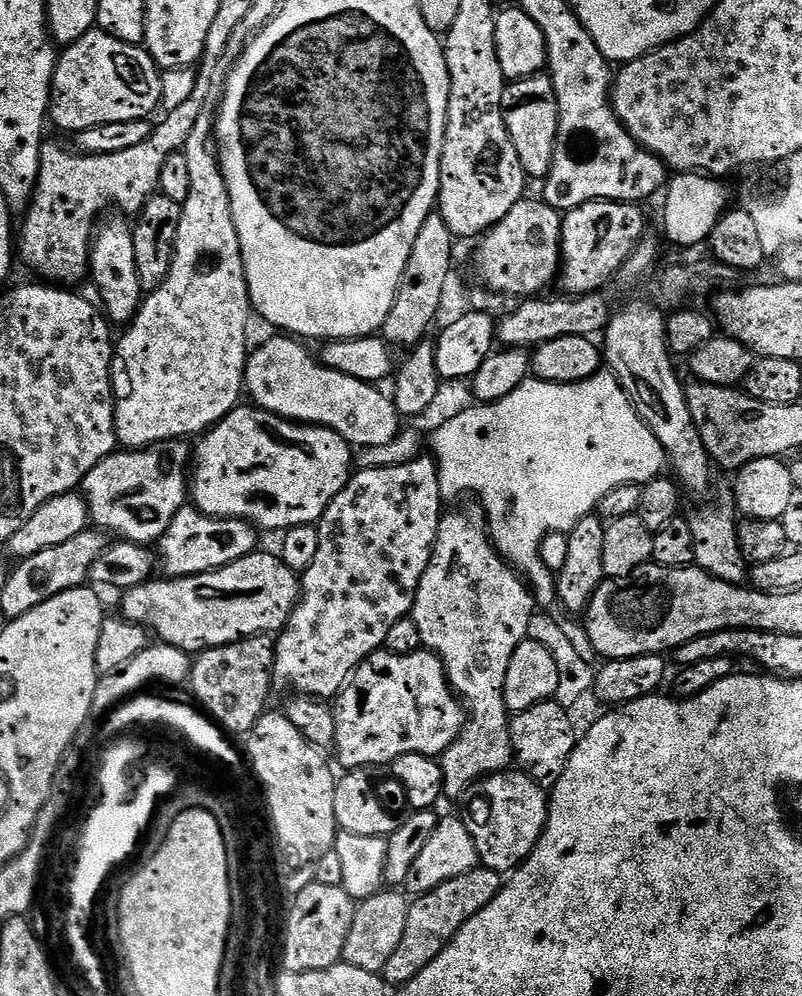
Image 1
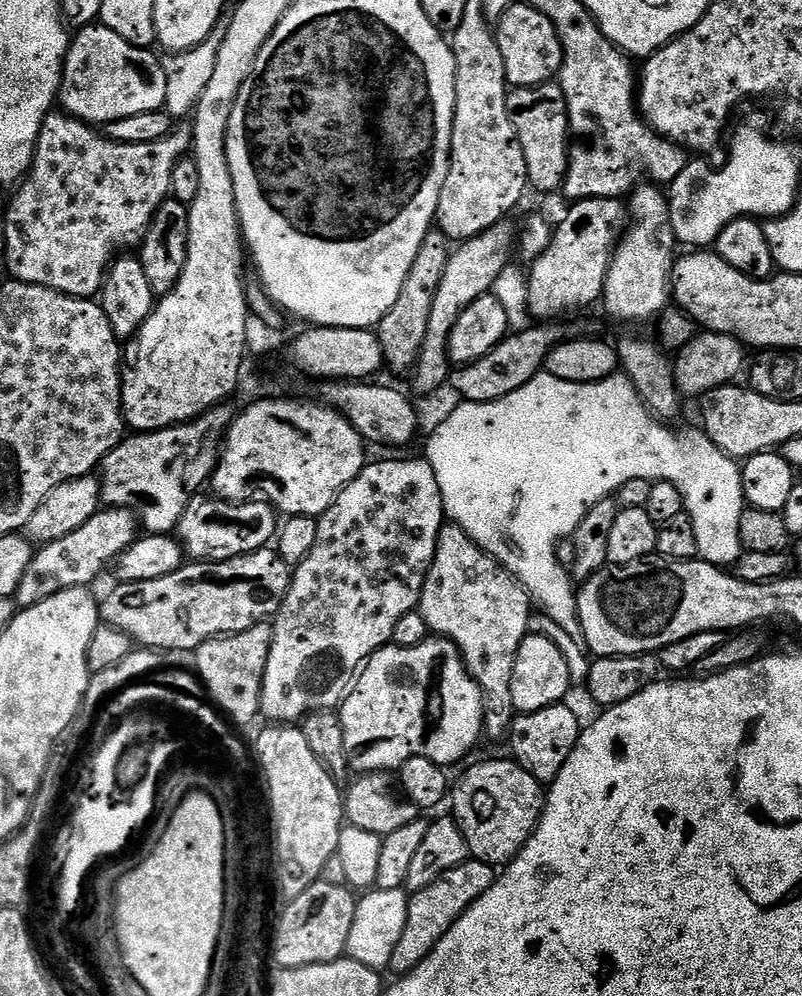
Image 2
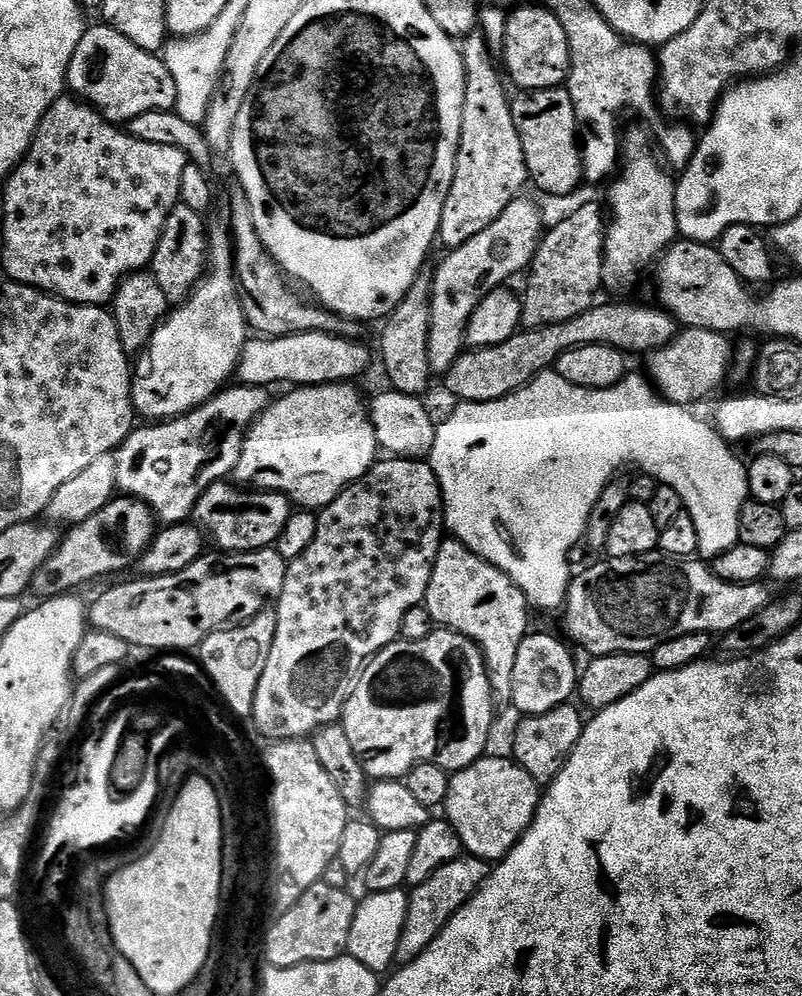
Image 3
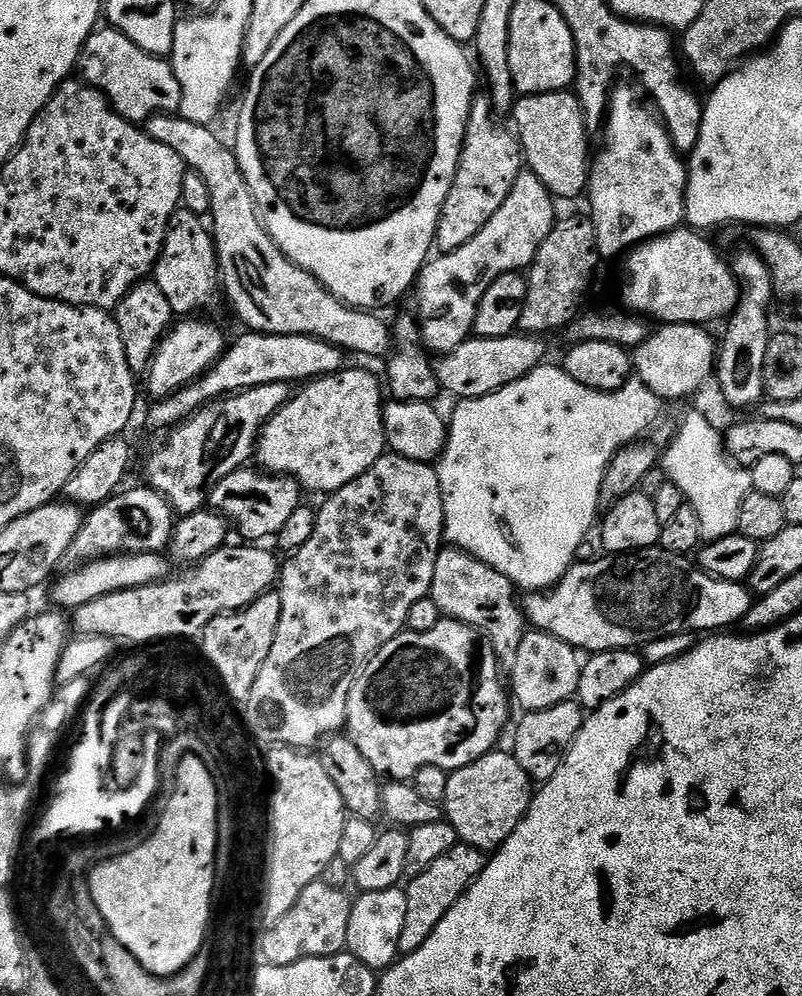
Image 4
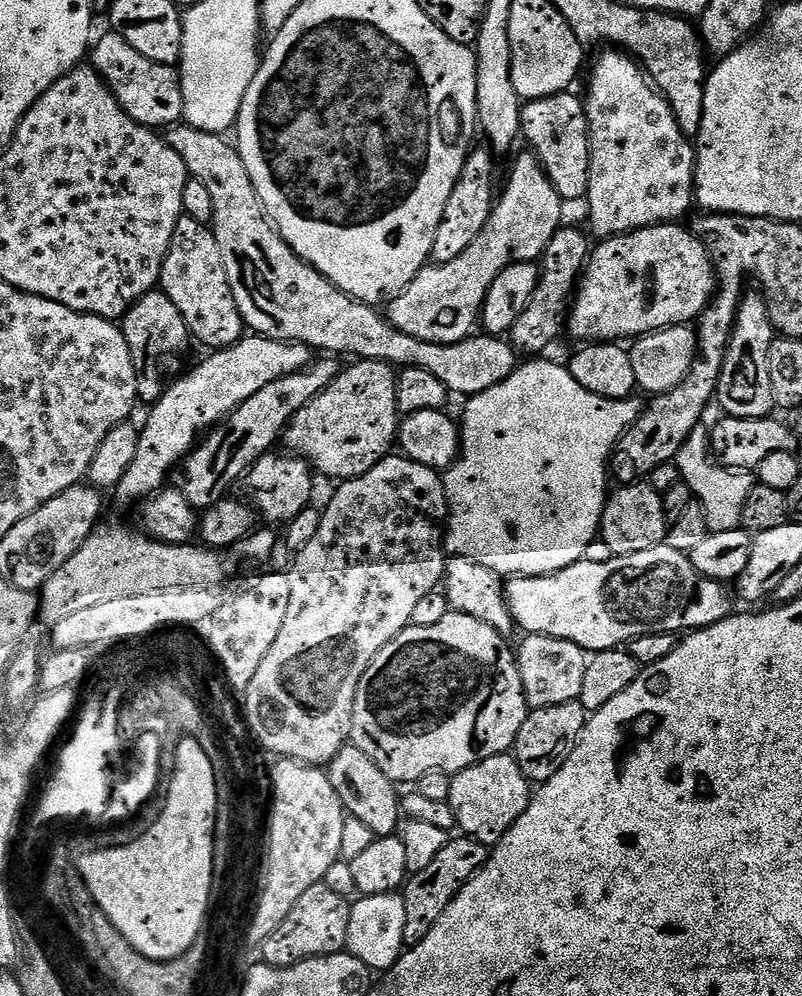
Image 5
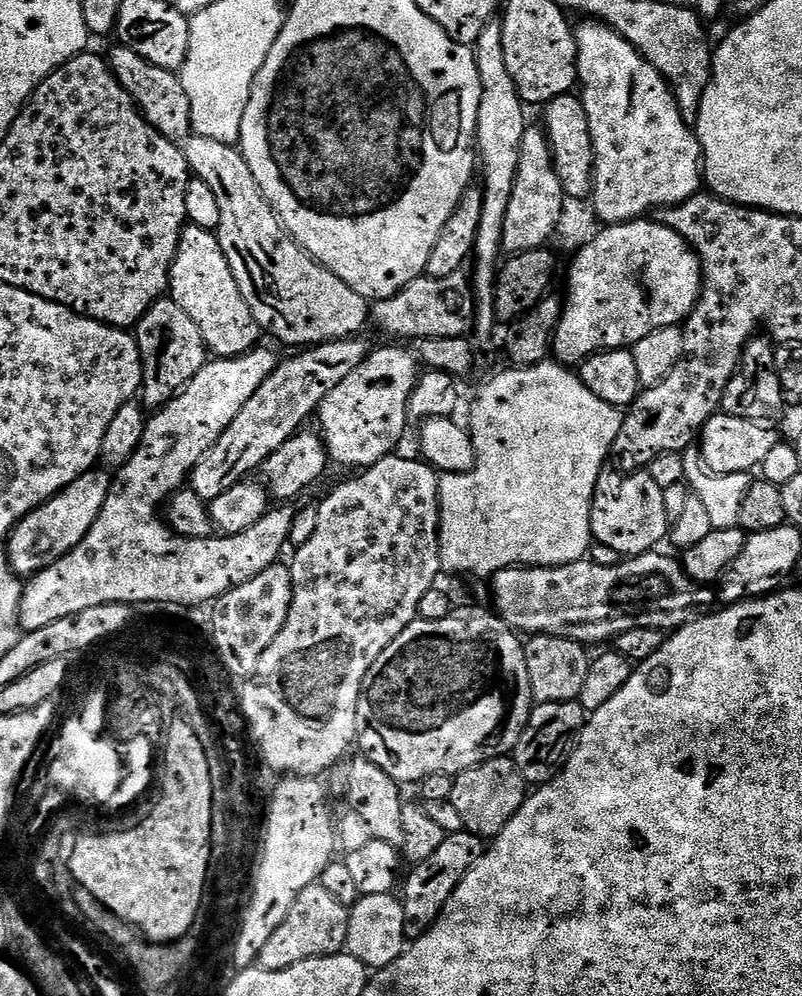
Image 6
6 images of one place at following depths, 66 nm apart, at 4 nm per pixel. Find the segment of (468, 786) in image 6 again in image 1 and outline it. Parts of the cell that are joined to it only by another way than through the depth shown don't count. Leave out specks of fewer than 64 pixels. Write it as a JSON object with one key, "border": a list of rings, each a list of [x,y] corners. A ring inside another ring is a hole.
{"border":[[[519,770],[496,772],[475,780],[463,797],[462,819],[470,838],[474,838],[474,846],[478,846],[481,865],[501,874],[515,872],[542,838],[549,799],[544,787]]]}

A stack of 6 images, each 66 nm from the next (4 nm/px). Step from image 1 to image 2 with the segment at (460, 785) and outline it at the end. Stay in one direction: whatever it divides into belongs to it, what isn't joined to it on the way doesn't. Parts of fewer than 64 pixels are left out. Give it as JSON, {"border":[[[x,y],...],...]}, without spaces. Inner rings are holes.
{"border":[[[445,526],[438,534],[438,546],[428,567],[418,611],[429,633],[455,644],[469,676],[484,695],[487,735],[500,736],[503,732],[505,735],[514,719],[510,674],[514,674],[514,658],[518,646],[529,635],[528,620],[534,614],[526,589],[461,528]]]}

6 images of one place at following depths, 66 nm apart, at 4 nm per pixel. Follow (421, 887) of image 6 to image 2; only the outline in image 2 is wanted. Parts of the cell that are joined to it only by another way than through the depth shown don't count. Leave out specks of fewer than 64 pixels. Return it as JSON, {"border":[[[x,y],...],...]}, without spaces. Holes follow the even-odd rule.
{"border":[[[469,858],[454,866],[454,870],[446,870],[446,874],[430,882],[426,890],[411,893],[406,914],[406,930],[402,930],[402,939],[390,957],[388,968],[396,971],[397,977],[413,972],[430,955],[434,946],[438,946],[438,942],[448,933],[450,926],[458,922],[460,915],[471,904],[478,902],[478,898],[482,898],[482,894],[486,894],[490,886],[494,886],[497,878],[498,872],[493,865]]]}

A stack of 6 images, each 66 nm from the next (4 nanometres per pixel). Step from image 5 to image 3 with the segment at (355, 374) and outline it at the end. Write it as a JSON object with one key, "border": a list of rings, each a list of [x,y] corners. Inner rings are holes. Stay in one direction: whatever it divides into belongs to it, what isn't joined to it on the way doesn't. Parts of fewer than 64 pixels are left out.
{"border":[[[352,382],[296,386],[281,400],[273,399],[245,435],[235,483],[281,492],[304,510],[322,510],[334,502],[378,460],[372,417],[356,387]]]}

